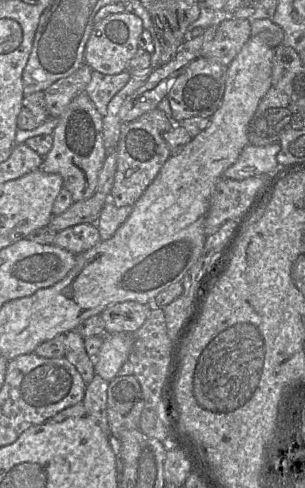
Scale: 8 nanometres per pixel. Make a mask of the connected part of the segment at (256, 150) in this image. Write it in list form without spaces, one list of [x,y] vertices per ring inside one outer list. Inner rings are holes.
[[[280,143],[267,146],[248,144],[242,150],[237,161],[225,170],[223,177],[243,180],[252,176],[270,174],[281,166],[276,159],[280,149]]]

